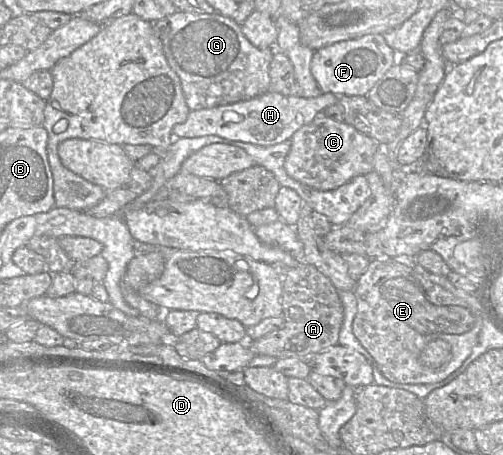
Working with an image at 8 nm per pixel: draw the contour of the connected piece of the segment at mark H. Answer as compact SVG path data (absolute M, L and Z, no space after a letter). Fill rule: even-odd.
M268 91L236 103L190 110L186 120L173 127L172 135L173 138L217 135L228 140L272 146L291 139L297 130L311 123L318 115L324 115L323 111L338 101L339 96L332 93L322 93L315 98L304 98Z

